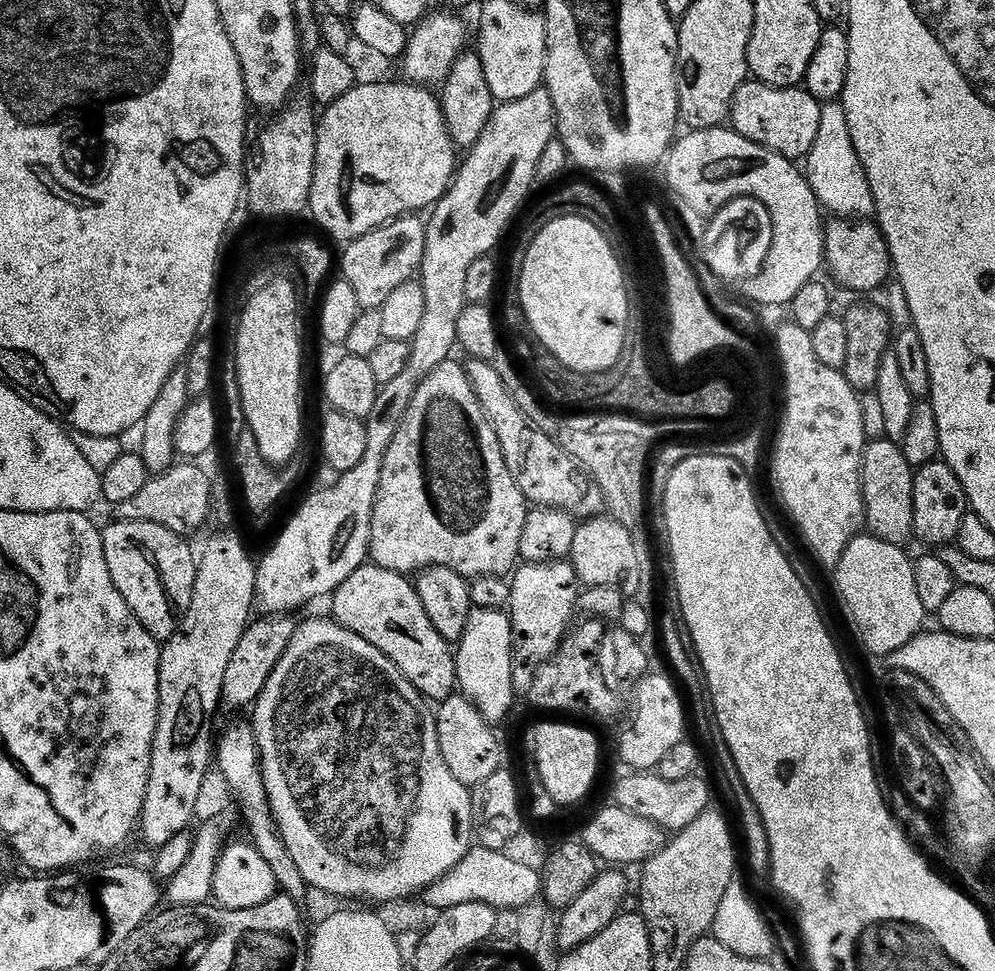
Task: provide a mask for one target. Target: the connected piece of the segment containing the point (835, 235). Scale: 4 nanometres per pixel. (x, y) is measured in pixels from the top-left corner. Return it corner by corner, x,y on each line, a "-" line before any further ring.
836,218
824,229
824,263
838,283
852,292
872,292
883,289
889,283
893,271
892,255
879,227
872,222
853,222
848,218

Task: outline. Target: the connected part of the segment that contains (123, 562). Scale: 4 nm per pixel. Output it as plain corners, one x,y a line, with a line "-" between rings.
116,520
102,535
114,586
152,637
171,641
181,631
180,619
189,615
194,594
198,560
188,549
189,541
166,526
137,520

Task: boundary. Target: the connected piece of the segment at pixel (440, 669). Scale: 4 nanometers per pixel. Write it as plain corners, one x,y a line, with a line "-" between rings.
365,562
350,578
346,578
346,582
342,582
330,603
333,612
331,615
336,623
346,630
357,632
362,639
370,642
370,646
382,650
384,657
398,666
400,673
420,691
425,700
443,702
457,691
457,653
449,640
438,632
430,620
430,614
426,614
426,606
422,606
422,598
416,593
415,583
405,573
386,570
375,562

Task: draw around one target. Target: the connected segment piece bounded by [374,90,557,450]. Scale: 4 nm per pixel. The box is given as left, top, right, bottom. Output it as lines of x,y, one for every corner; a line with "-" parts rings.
547,90
528,94
526,98
501,103
494,108
492,117
487,122
475,147
467,153
468,161
465,164
463,161
459,165
448,193
431,209
432,221
429,219
426,224
428,241
422,265
426,314
415,340
411,341
404,372
396,381
381,391
378,408
380,425
377,426
376,432
374,428
374,444
375,447
377,444
380,450
387,449
398,425
408,413
408,406
422,381
434,370
438,370
438,366
446,363
453,355
452,351
457,351
458,320
462,310
469,303
466,296
466,276
471,273
472,267
479,265
484,260
483,256
487,252
492,252
499,246
504,231
511,226
512,219
516,216
516,211
523,206
524,199
531,194
532,188
534,189
538,158
542,158
542,150
550,146
550,142
556,135
556,111

